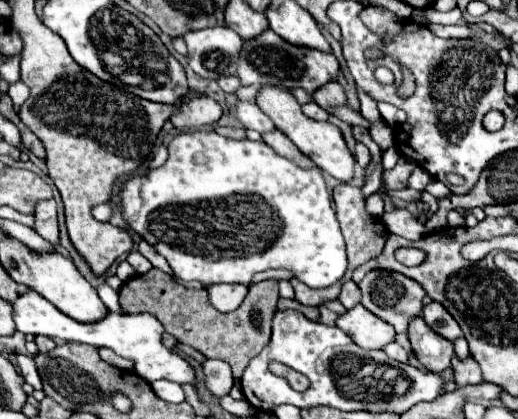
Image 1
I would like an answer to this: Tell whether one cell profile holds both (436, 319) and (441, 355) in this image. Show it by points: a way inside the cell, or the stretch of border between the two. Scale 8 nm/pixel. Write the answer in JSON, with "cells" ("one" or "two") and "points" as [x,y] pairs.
{"cells":"two","points":[[421,316],[424,319],[424,322],[436,334],[439,334],[442,338],[452,341],[453,343]]}

